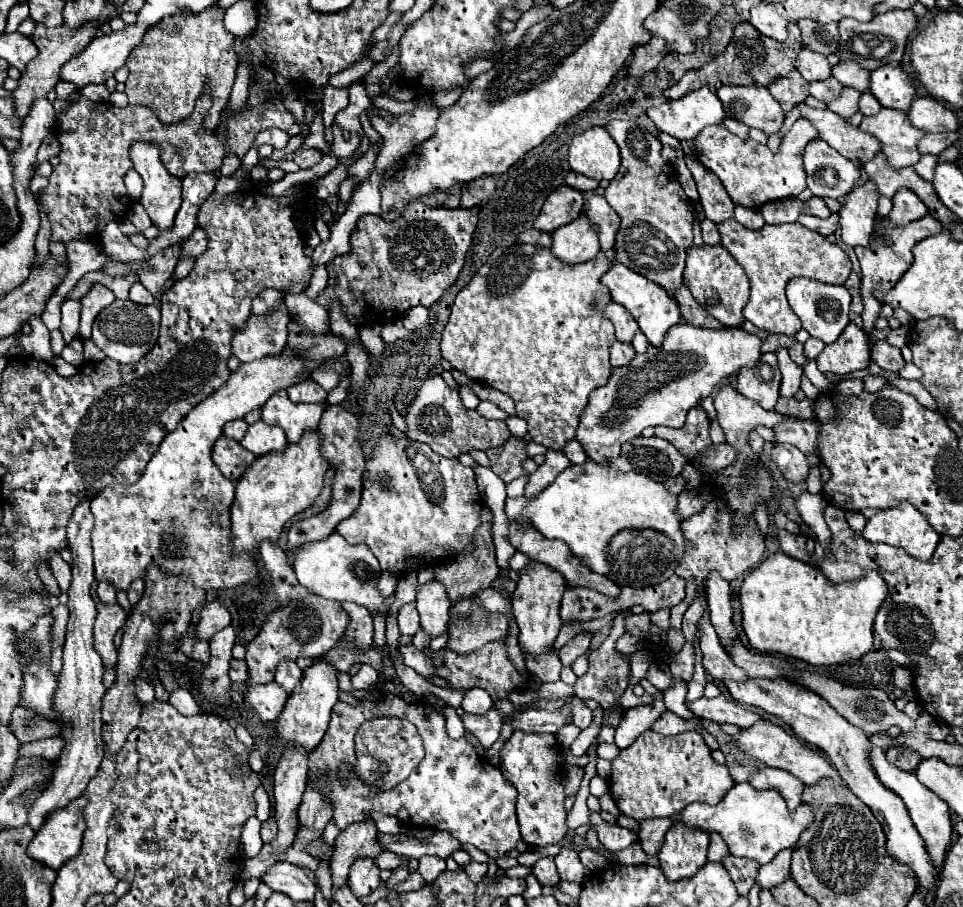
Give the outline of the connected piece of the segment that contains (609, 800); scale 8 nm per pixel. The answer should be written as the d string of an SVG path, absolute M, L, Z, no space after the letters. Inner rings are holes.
M610 793L604 794L599 798L600 807L602 811L606 811L614 815L616 818L619 816L620 811Z

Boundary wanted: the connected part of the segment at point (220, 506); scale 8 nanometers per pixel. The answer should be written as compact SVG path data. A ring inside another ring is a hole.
M288 345L278 357L262 357L258 361L242 363L240 369L230 373L222 389L216 389L210 397L206 397L202 403L190 409L190 413L178 423L178 427L162 439L158 451L152 455L150 463L146 465L142 477L136 483L106 485L106 489L102 489L92 499L92 547L96 579L108 581L116 589L126 591L134 579L142 579L146 575L146 567L150 563L160 565L166 573L172 575L188 575L192 583L202 587L204 591L224 591L256 579L260 573L258 563L250 561L246 553L234 553L234 545L230 545L230 505L234 501L234 483L222 477L222 473L216 469L212 461L212 445L222 435L224 423L242 419L252 409L260 409L272 393L288 389L306 379L312 378L310 375L304 375L302 360Z

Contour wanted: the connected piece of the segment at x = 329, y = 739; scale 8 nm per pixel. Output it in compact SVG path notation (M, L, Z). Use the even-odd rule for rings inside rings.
M384 693L382 695L382 701L380 703L370 703L370 701L362 701L358 707L350 707L342 701L338 701L334 705L334 711L332 711L332 721L328 725L328 731L322 739L322 743L316 747L316 751L310 753L310 779L318 781L318 787L324 791L326 797L330 797L334 801L334 821L340 829L348 827L350 823L358 823L358 821L366 821L370 811L378 811L378 813L384 813L384 815L394 815L398 817L398 821L404 825L404 827L412 827L412 825L422 825L422 827L430 827L434 831L446 831L450 833L452 837L458 837L458 841L462 843L470 843L474 847L478 847L480 851L484 851L488 857L492 859L498 859L498 857L504 857L510 849L514 849L520 841L520 831L518 831L518 823L516 823L516 789L514 785L510 785L510 781L504 779L502 771L490 763L484 763L474 747L462 737L458 741L450 739L446 729L444 729L444 715L436 709L432 709L430 705L426 703L418 703L418 705L408 705L404 703L400 697L392 695L392 693ZM376 717L398 717L398 719L408 719L410 723L416 725L422 741L424 741L424 749L426 749L426 757L422 759L422 763L410 773L410 777L396 785L394 789L390 791L384 791L384 793L378 793L378 797L370 797L370 787L364 785L360 779L356 779L354 775L350 775L348 779L348 787L342 787L338 777L336 777L336 771L338 771L338 765L340 763L350 763L354 765L356 763L356 753L354 753L354 735L356 735L356 729L360 727L360 723L364 723L366 719L376 719ZM322 769L330 769L330 779L324 779L322 777Z

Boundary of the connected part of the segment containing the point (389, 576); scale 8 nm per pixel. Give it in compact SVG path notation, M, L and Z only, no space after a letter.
M382 573L378 581L378 591L382 595L394 595L396 585L398 585L398 577L394 577L394 573Z

